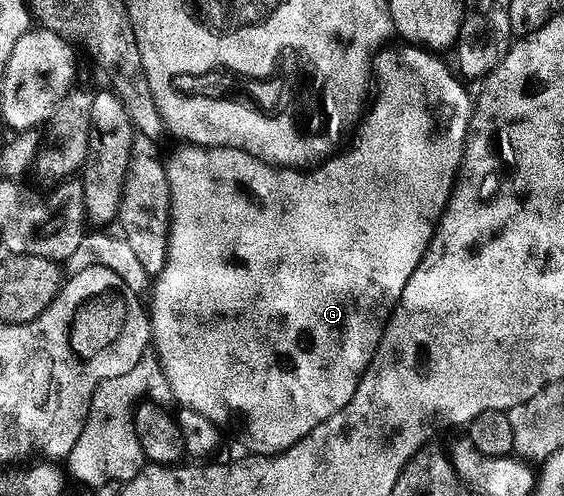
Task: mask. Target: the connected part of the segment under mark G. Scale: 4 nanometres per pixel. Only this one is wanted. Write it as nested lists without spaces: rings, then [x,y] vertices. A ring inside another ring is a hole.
[[[415,43],[399,44],[403,45],[395,45],[392,49],[387,49],[388,47],[380,48],[373,58],[373,85],[374,88],[376,85],[379,90],[375,93],[375,102],[372,103],[371,110],[369,110],[369,105],[366,112],[362,114],[362,117],[364,116],[363,122],[359,125],[359,134],[356,135],[355,142],[348,149],[340,148],[338,151],[332,152],[330,156],[320,160],[314,167],[280,167],[278,164],[257,159],[243,149],[234,149],[233,147],[213,147],[209,149],[206,145],[192,145],[190,143],[184,144],[183,151],[176,155],[173,163],[168,162],[166,164],[167,178],[171,188],[171,232],[168,234],[167,266],[153,281],[153,294],[155,293],[153,307],[151,306],[153,348],[159,355],[160,365],[167,377],[166,388],[180,401],[178,404],[184,409],[192,409],[201,415],[205,415],[205,419],[212,421],[216,427],[231,424],[235,429],[243,429],[243,437],[247,440],[247,445],[251,448],[248,450],[252,454],[283,453],[289,447],[293,447],[293,443],[297,443],[305,435],[309,435],[309,431],[313,431],[313,427],[325,423],[329,419],[329,415],[337,415],[337,411],[341,411],[341,407],[345,407],[345,403],[349,403],[349,399],[353,399],[353,391],[357,391],[359,377],[369,367],[369,363],[373,359],[373,351],[377,351],[377,343],[381,343],[381,335],[385,331],[387,320],[391,317],[391,312],[395,310],[395,304],[401,299],[401,291],[405,287],[405,283],[409,283],[409,275],[413,275],[413,271],[417,271],[417,263],[421,263],[425,251],[431,246],[431,237],[435,234],[436,222],[443,216],[443,212],[450,203],[451,193],[455,190],[469,136],[471,110],[473,108],[472,94],[471,97],[467,94],[466,87],[455,78],[454,71],[438,57],[440,56],[438,52],[427,47],[420,47]]]

